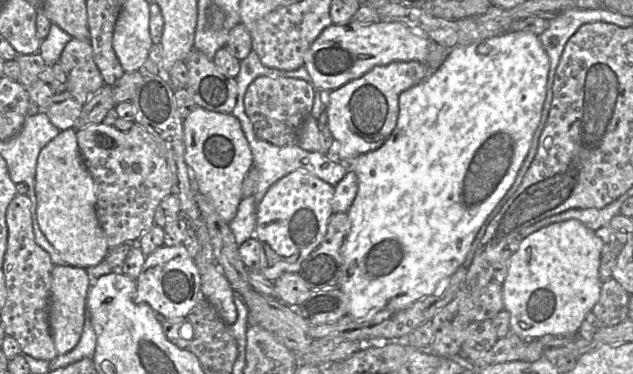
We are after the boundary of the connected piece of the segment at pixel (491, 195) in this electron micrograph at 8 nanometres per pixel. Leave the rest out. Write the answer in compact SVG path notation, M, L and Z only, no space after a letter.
M507 31L451 49L441 65L425 81L400 94L398 120L388 139L378 149L358 156L350 165L345 164L358 178L358 192L347 212L350 231L342 247L343 276L339 285L349 299L348 315L364 318L382 310L406 309L422 297L431 295L441 280L448 278L462 266L482 224L511 188L527 157L541 119L549 68L550 59L539 36L526 31Z

